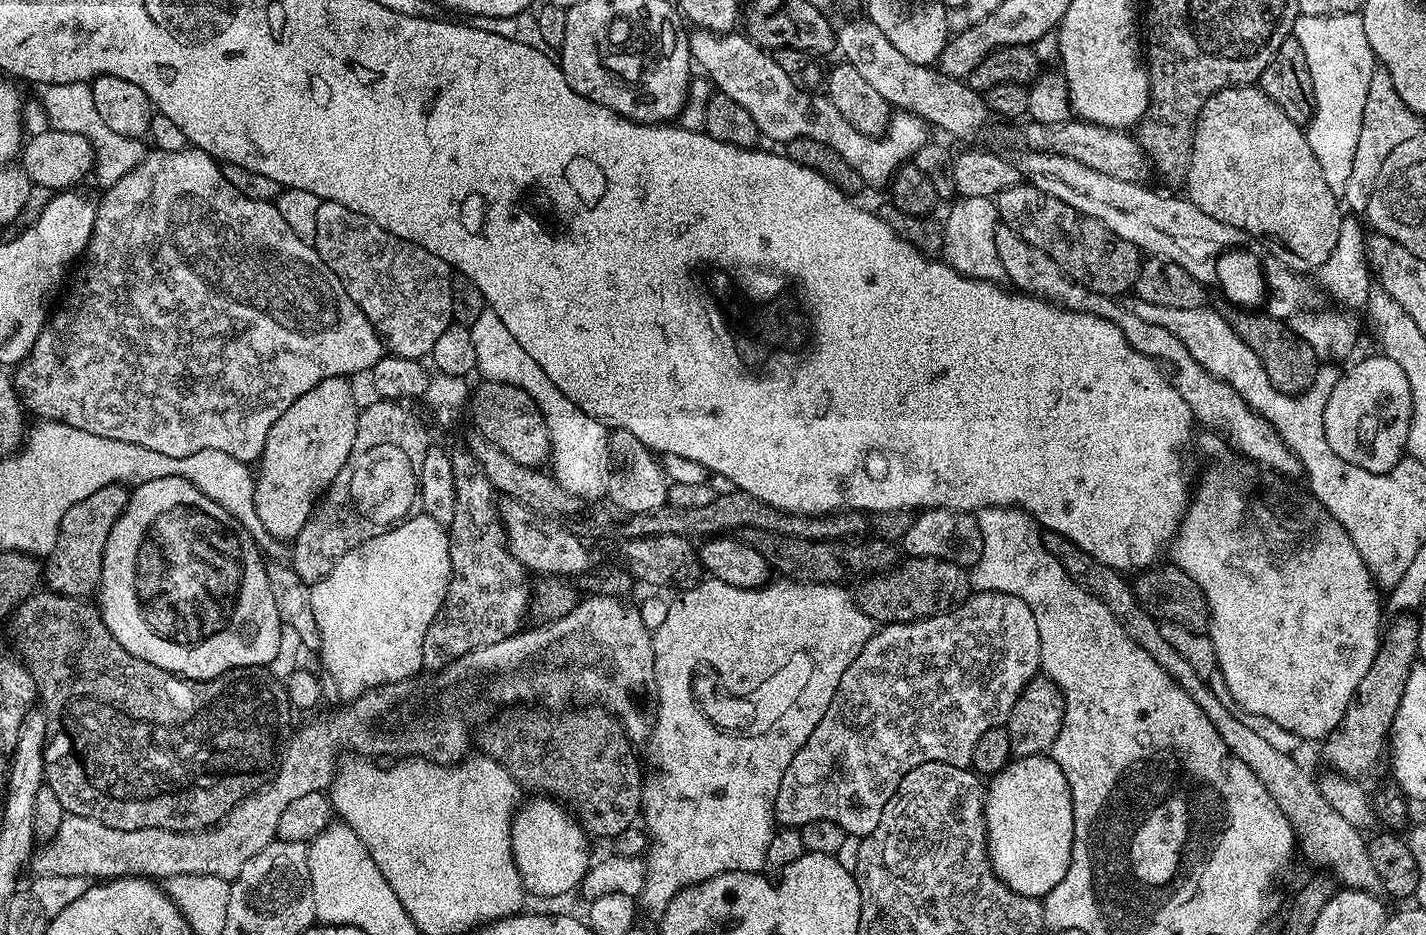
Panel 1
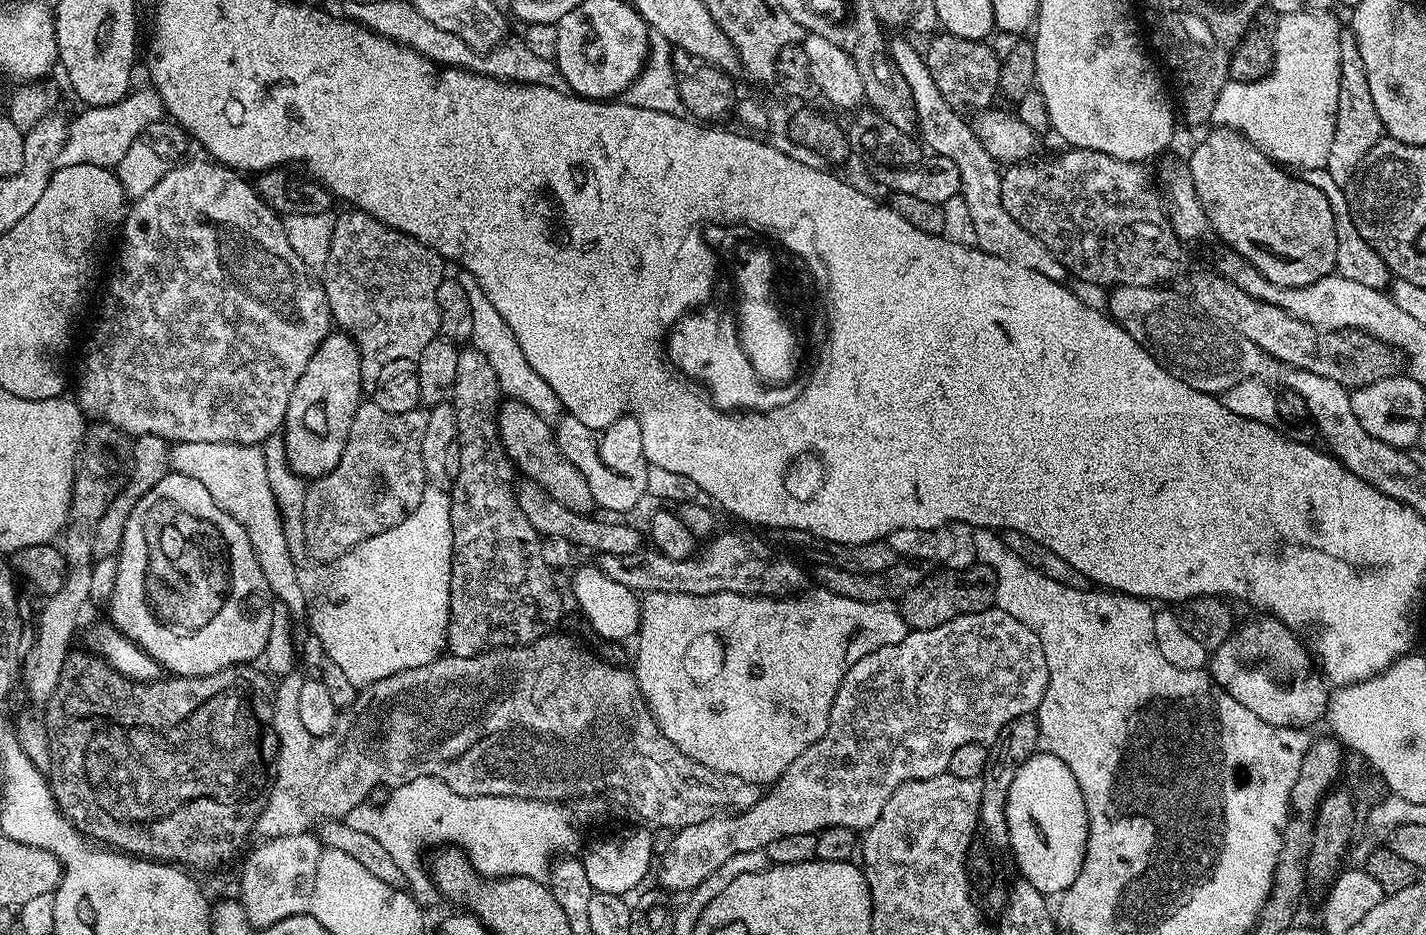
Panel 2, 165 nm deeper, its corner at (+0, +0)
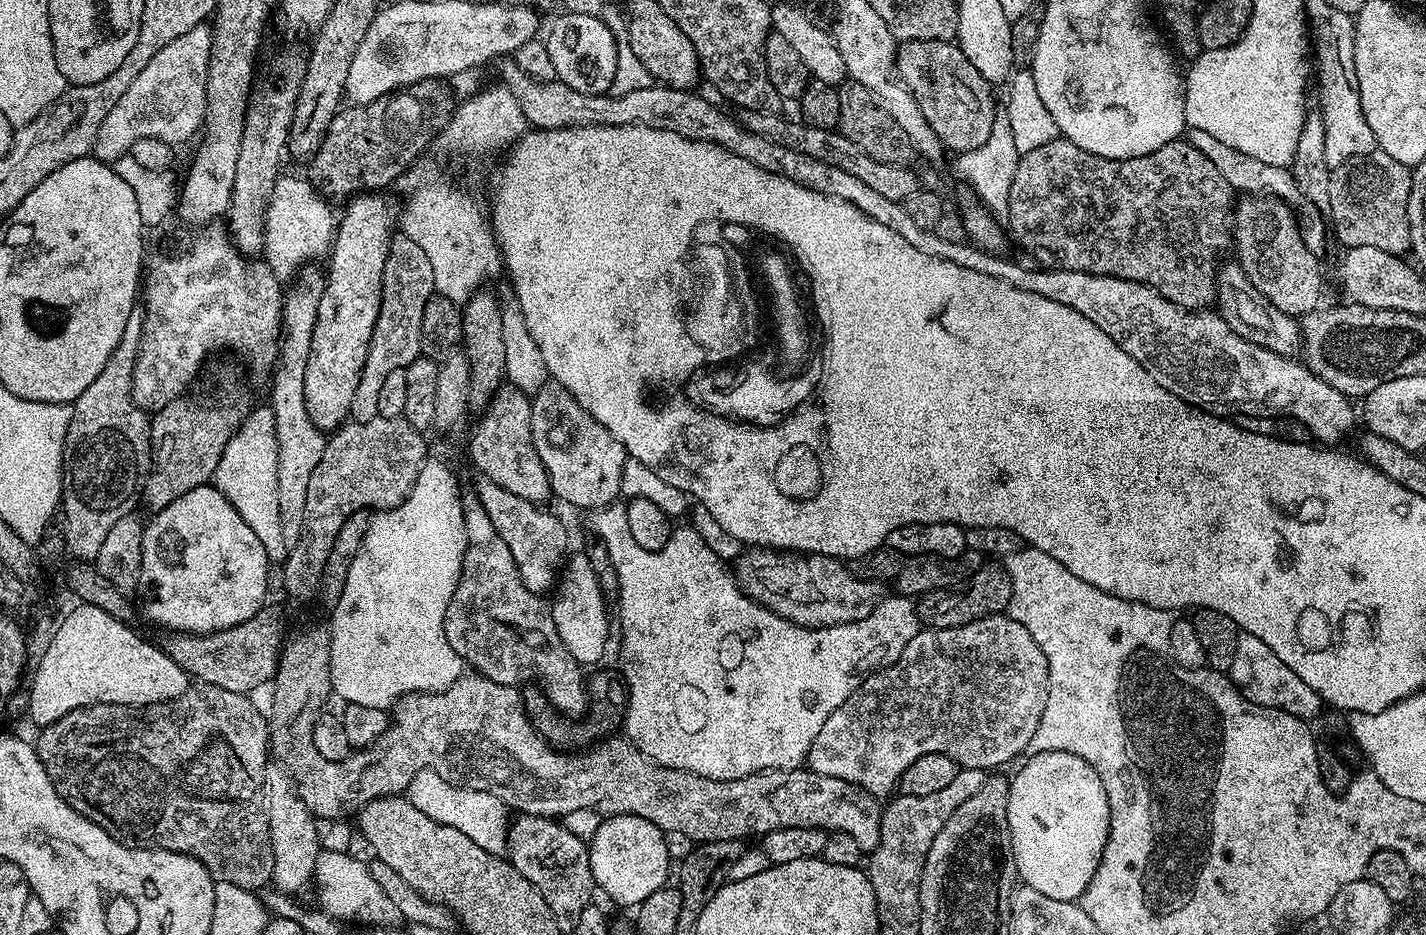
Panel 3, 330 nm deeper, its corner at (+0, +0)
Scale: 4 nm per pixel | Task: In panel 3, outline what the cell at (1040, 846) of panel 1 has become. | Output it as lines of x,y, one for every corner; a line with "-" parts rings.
1038,752
1027,757
1029,759
1016,772
1016,777
1011,777
1008,789
1010,790
1010,798
1008,799
1008,829
1012,835
1012,849
1014,850
1014,858
1016,859
1017,877
1027,887
1038,890
1038,894
1046,894
1046,898
1058,898
1059,900
1079,901
1083,896
1086,886
1090,886
1090,880
1094,878
1095,871
1098,870
1098,864
1102,862
1102,852
1106,846
1108,831
1110,830
1110,802
1106,796
1106,786
1102,786
1102,778
1098,778
1098,774
1094,770
1094,766
1090,766
1090,762
1086,762
1082,758
1078,758
1078,754
1070,754
1069,752

